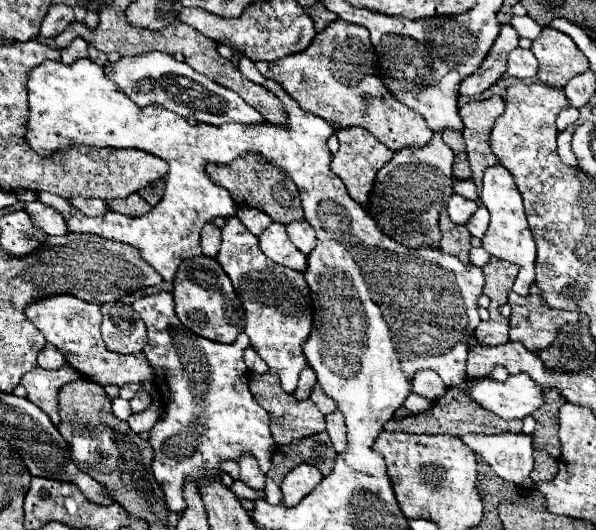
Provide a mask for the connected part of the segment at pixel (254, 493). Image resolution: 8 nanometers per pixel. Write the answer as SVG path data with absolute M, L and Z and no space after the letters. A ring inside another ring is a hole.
M236 480L230 490L236 494L238 500L258 500L258 498L264 498L264 494L266 494L264 490L252 490L250 486L246 486L240 480Z

